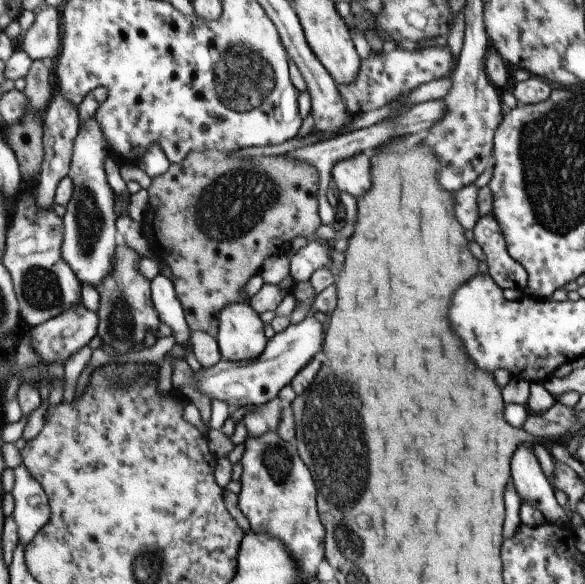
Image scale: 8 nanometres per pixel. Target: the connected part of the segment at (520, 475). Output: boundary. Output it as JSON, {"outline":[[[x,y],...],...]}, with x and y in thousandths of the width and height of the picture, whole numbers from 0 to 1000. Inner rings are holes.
{"outline":[[[885,760],[874,781],[874,825],[885,851],[925,875],[930,890],[945,897],[971,897],[971,880],[945,851],[945,839],[909,772],[909,760]]]}

